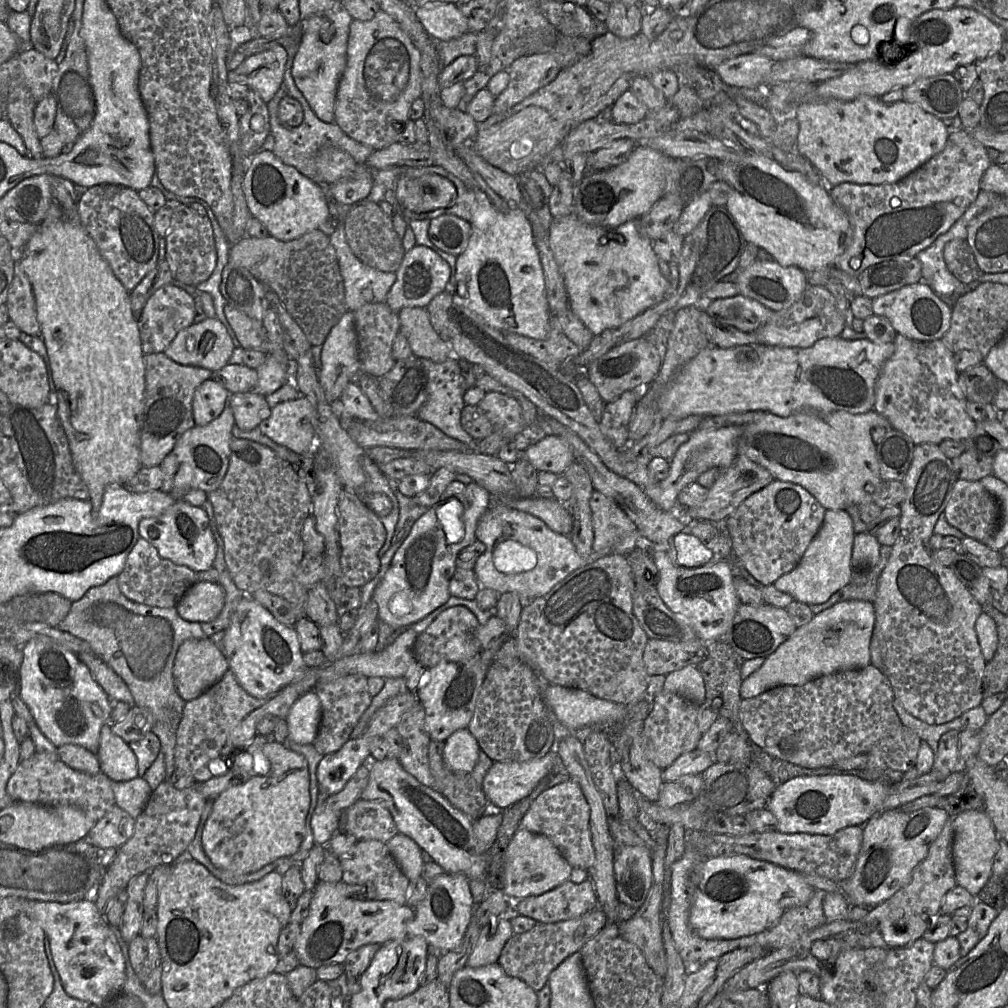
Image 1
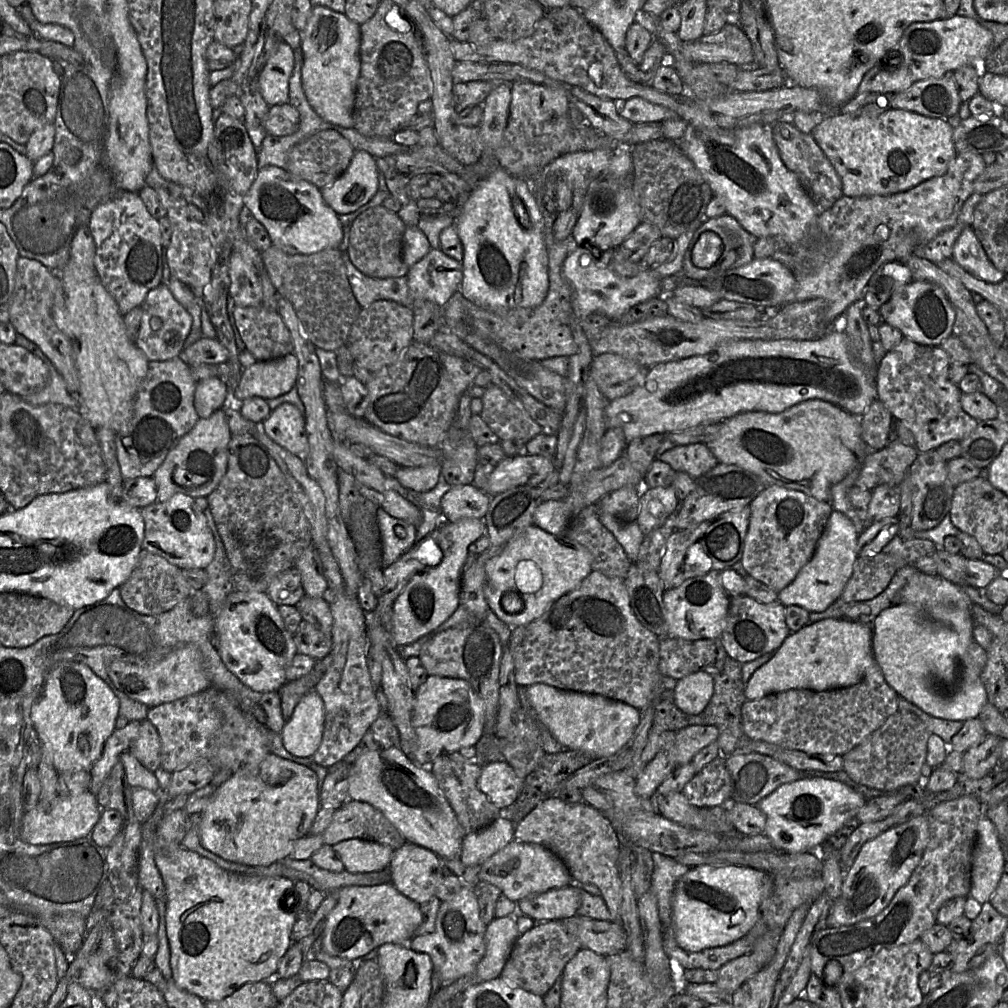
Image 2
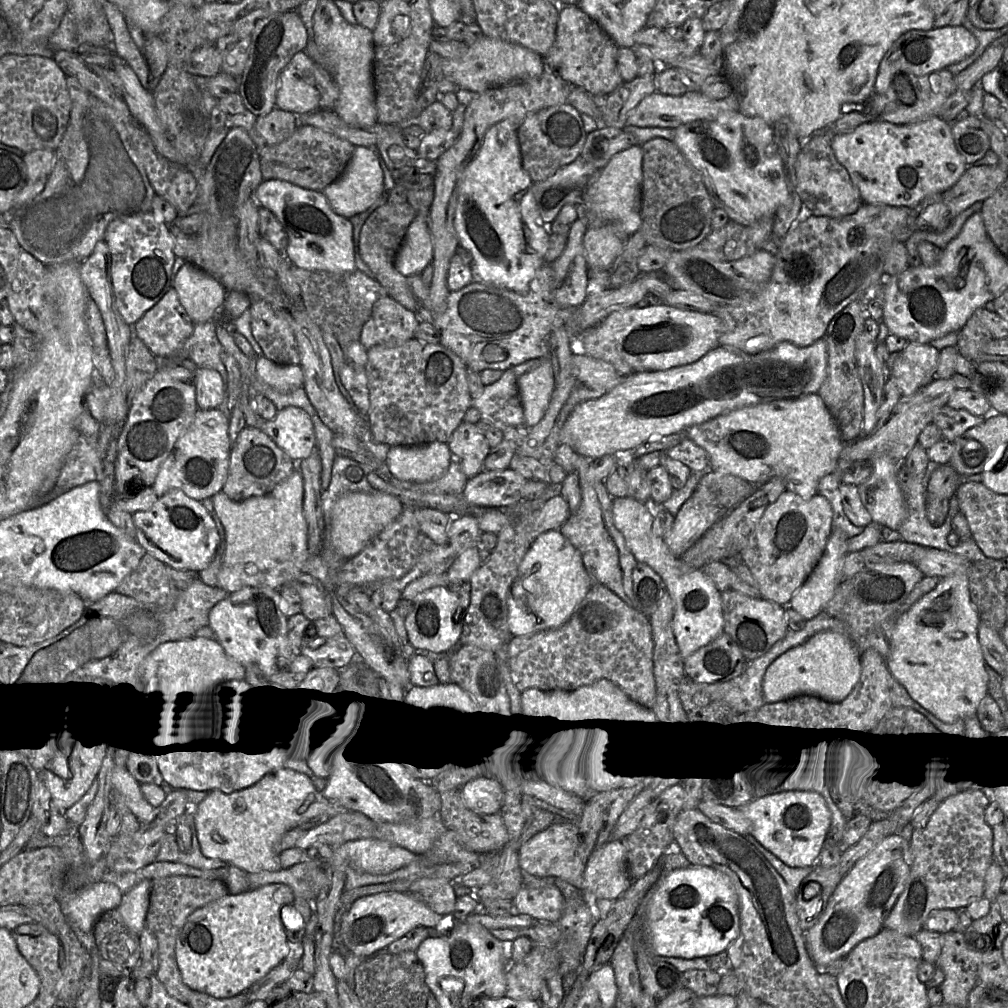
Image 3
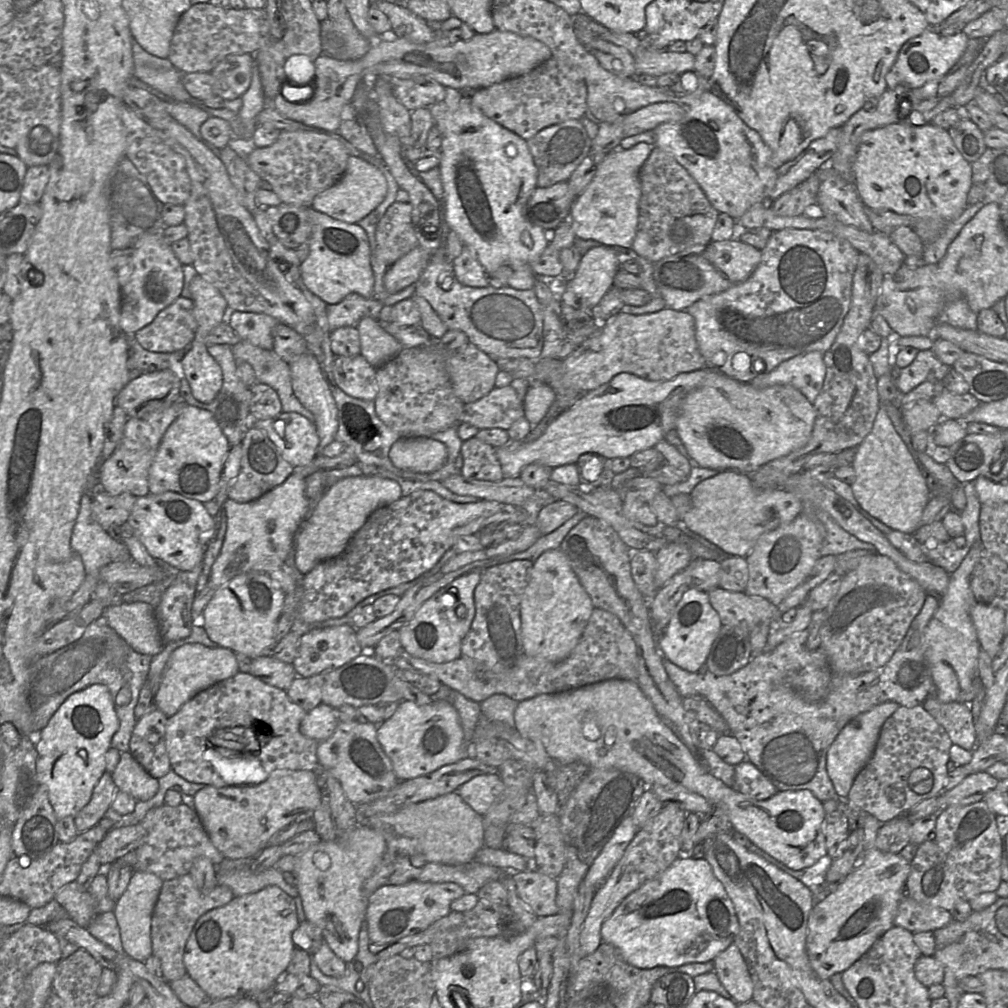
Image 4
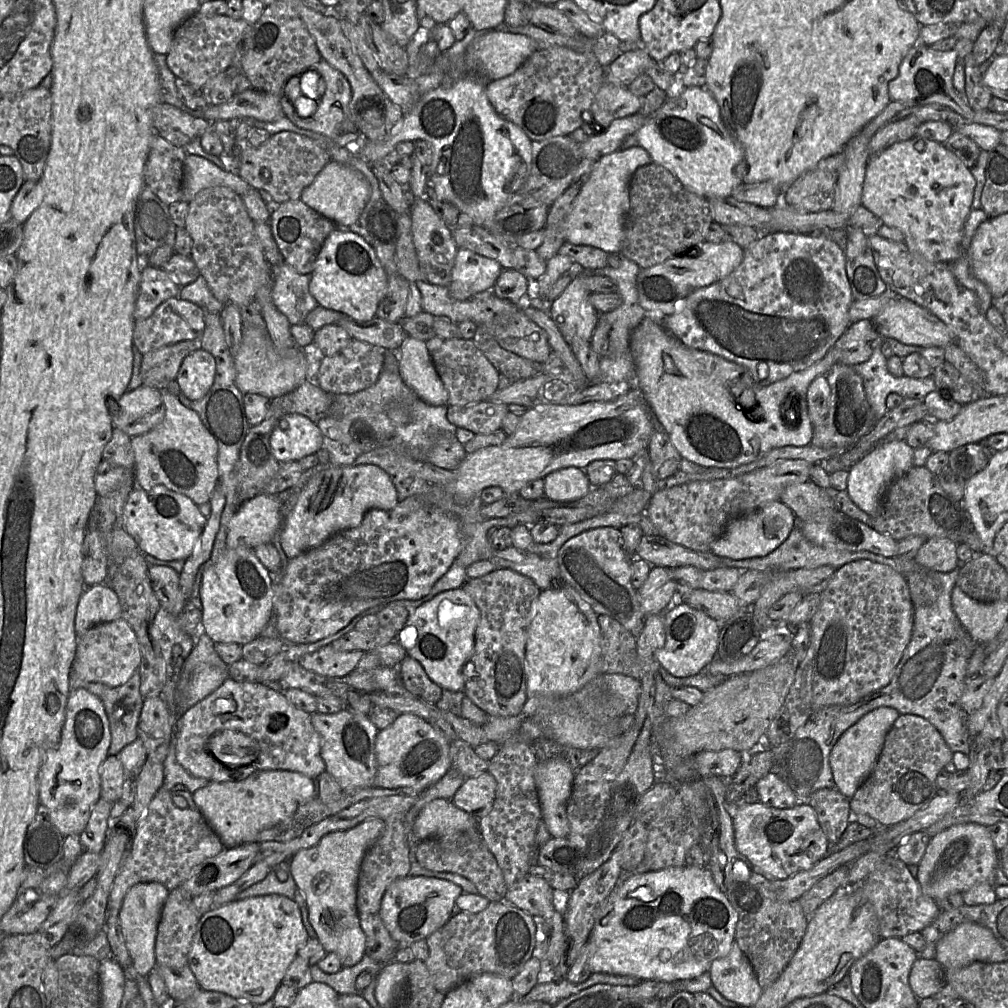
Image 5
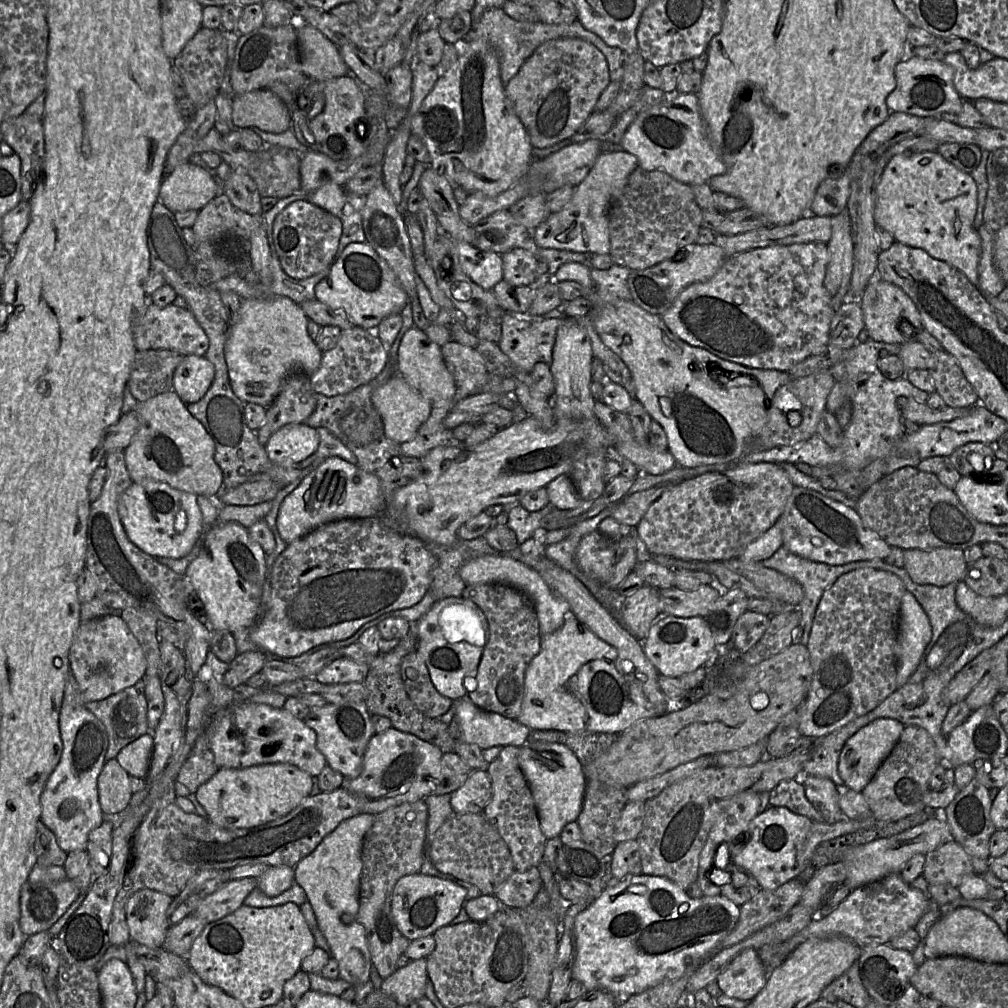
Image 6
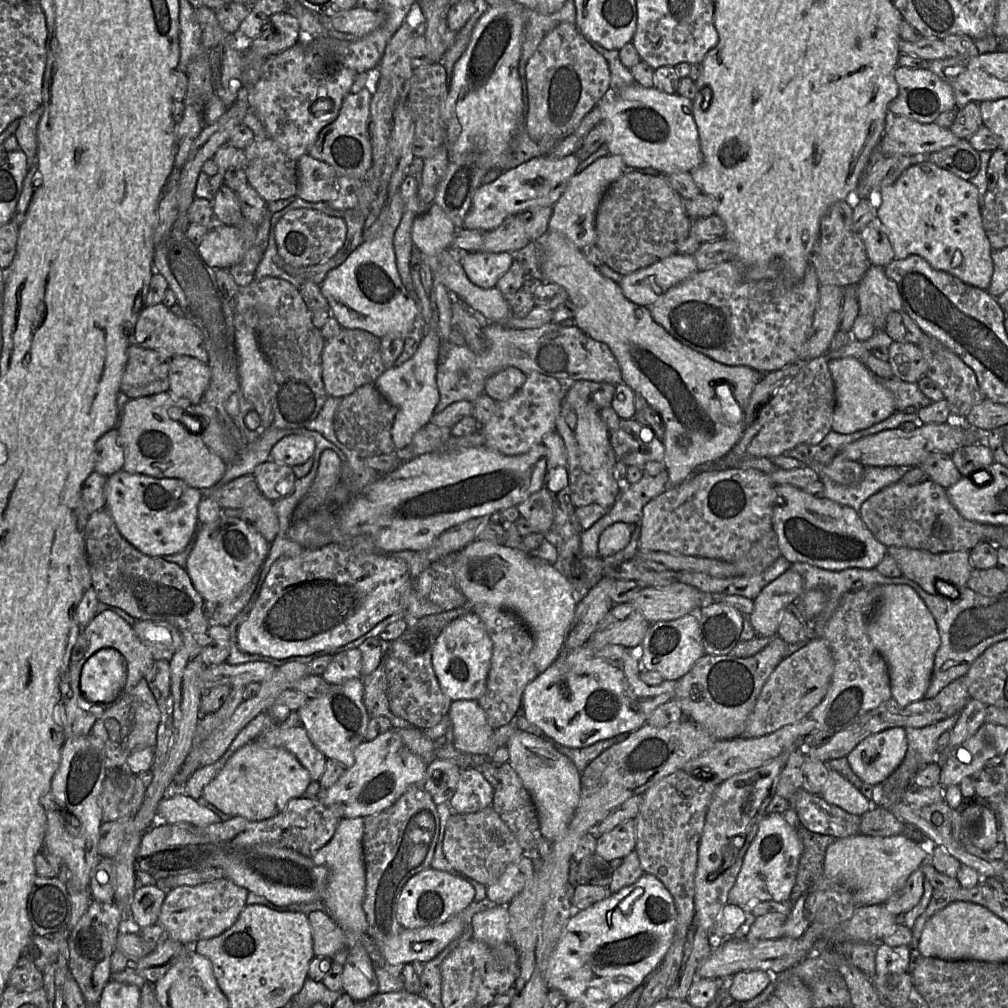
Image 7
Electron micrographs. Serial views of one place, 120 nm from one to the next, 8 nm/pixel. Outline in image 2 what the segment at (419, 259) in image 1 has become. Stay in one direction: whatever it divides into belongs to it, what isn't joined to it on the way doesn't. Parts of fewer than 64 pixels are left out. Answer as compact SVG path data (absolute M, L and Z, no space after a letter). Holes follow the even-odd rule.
M432 248L408 268L406 277L414 300L429 300L444 306L460 290L463 266L462 262L447 256L439 248Z

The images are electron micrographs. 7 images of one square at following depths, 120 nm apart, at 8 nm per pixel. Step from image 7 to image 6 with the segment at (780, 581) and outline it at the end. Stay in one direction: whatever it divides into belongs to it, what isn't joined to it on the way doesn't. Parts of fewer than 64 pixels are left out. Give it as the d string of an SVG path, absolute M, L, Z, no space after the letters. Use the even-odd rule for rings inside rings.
M746 610L735 624L731 646L742 654L748 652L764 635L770 618L770 616Z

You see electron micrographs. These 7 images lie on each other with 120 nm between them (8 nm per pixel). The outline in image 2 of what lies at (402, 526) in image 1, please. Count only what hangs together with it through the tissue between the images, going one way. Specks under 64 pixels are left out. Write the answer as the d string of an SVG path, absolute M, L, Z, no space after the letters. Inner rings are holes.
M385 476L386 486L415 505L421 512L421 523L416 527L417 539L420 542L428 537L444 519L441 500L452 485L440 478L437 485L429 491L417 492L404 488L395 476Z

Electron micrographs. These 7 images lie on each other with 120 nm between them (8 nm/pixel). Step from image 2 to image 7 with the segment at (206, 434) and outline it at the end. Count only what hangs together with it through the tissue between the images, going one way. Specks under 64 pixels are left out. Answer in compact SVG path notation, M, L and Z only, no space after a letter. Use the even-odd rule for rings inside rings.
M170 391L129 399L116 426L118 442L124 449L122 470L159 479L181 479L188 486L199 490L208 490L216 485L226 472L226 463L204 444L200 435L202 426L195 415L194 405L189 400L175 397Z

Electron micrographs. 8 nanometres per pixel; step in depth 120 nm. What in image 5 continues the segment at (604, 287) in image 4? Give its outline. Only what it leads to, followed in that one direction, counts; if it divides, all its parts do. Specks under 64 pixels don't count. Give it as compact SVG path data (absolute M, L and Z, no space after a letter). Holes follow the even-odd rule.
M582 271L560 296L550 302L549 314L567 343L575 337L591 341L593 331L599 320L599 313L589 301L591 294L584 287L584 279L587 274L587 272Z

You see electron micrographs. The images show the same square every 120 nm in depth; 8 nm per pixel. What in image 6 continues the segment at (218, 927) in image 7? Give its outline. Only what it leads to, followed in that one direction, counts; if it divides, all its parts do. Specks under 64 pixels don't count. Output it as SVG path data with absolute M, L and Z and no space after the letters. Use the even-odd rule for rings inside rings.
M254 877L228 881L206 896L192 914L207 924L220 920L244 905L245 898L257 887L257 884L258 879Z

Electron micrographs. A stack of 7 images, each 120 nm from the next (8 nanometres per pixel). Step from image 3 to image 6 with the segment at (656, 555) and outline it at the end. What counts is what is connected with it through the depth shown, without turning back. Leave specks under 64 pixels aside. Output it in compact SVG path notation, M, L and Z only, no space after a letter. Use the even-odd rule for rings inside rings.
M660 615L643 642L647 658L661 675L679 678L707 665L715 657L716 645L704 617Z

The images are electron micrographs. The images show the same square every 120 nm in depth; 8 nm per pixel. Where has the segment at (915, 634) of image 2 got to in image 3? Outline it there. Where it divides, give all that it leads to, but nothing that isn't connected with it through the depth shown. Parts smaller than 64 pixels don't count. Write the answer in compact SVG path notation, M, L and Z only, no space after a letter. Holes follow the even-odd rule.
M956 572L942 578L935 589L894 618L886 665L893 678L918 704L943 721L975 719L982 699L989 694L986 662L979 643L979 624L978 612L970 598L968 572Z

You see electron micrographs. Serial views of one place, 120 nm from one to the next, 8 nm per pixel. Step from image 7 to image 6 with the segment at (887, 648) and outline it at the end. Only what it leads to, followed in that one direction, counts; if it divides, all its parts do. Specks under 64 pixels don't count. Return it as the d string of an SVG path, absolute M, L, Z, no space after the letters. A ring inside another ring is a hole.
M907 590L901 602L900 633L896 648L897 687L903 686L913 675L931 638L932 627L929 618L915 596Z

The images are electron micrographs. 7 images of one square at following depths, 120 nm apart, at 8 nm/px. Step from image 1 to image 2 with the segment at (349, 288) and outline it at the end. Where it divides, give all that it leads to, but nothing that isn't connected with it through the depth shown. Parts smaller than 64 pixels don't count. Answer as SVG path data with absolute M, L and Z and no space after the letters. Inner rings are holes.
M341 251L346 275L353 294L363 308L377 300L392 300L411 308L412 298L407 277L374 278L363 274L351 261L348 251Z

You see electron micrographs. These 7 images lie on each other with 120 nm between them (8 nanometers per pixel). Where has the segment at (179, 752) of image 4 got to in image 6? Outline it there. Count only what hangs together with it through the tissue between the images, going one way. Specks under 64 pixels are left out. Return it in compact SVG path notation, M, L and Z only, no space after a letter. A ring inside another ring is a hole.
M237 703L217 711L208 722L204 734L219 769L287 763L318 777L327 764L325 756L317 748L316 732L285 708L261 703Z

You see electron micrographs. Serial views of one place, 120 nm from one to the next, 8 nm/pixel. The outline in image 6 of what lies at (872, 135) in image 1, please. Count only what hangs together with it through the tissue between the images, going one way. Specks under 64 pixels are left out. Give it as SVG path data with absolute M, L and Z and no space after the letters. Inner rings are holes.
M937 151L901 153L885 166L875 188L874 220L892 234L895 241L921 248L931 257L944 261L966 275L978 287L978 265L981 257L981 238L974 227L977 211L977 185L965 173L943 158Z

